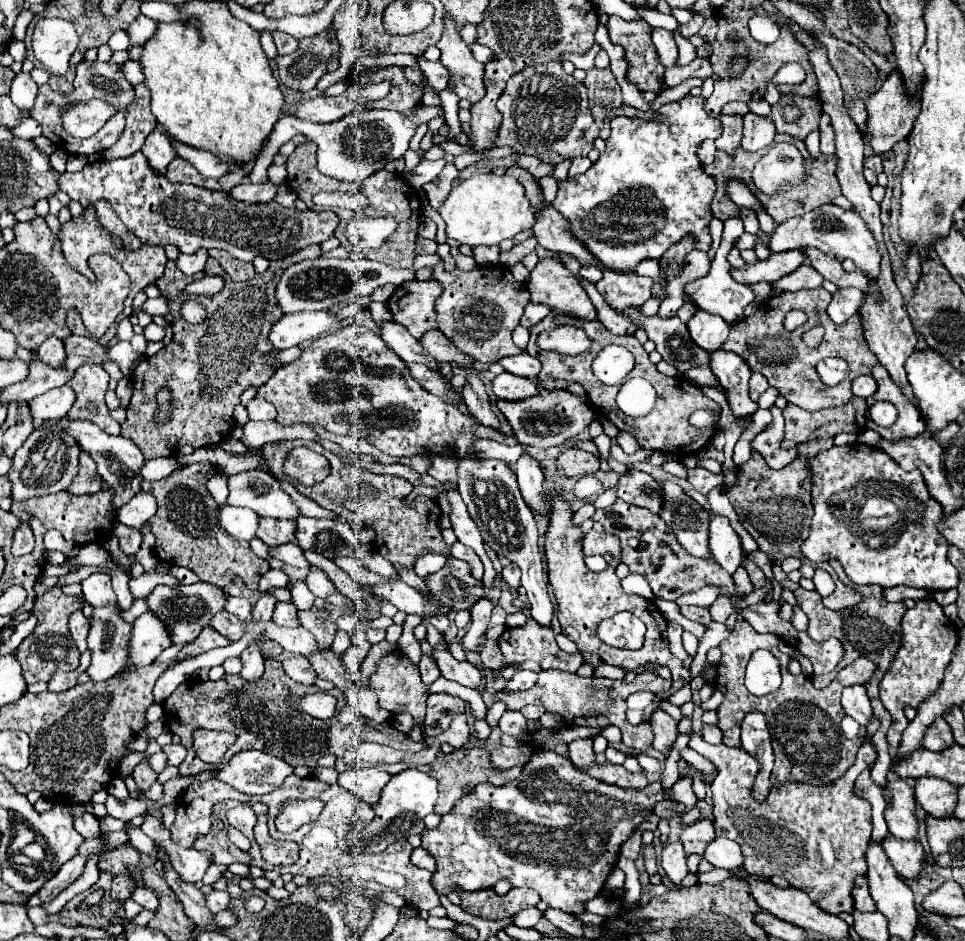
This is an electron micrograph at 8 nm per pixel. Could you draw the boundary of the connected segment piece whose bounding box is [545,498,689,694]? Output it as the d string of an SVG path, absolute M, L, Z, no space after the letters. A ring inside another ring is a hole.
M555 498L551 526L549 526L547 542L545 542L545 556L547 556L549 582L553 586L553 594L555 594L557 608L559 608L557 618L561 622L563 634L567 638L571 638L581 652L595 652L605 664L619 666L625 672L635 672L637 668L641 668L647 662L665 664L673 674L673 690L669 690L669 694L675 694L689 680L689 670L683 666L683 662L679 658L675 658L669 652L669 640L665 636L667 622L665 622L663 614L657 610L657 606L651 600L635 596L635 594L625 594L621 588L621 580L615 574L615 568L609 566L603 572L591 572L583 562L583 550L581 550L579 536L581 536L581 528L571 524L569 504L563 502L561 498ZM621 610L629 610L647 626L645 646L641 646L639 650L613 648L613 646L609 646L597 638L599 622L615 616Z

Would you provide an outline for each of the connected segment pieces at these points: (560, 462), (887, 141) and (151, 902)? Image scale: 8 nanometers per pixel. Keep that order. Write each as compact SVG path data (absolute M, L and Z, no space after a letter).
M569 448L557 456L557 472L565 478L581 478L585 474L595 474L599 470L599 460L585 450Z
M897 72L889 74L887 80L883 82L881 90L877 90L867 102L865 102L865 108L867 108L867 122L865 122L865 130L863 134L869 136L869 146L873 150L873 154L879 154L883 156L887 150L891 150L899 140L903 140L909 130L913 128L913 122L919 114L919 100L911 98L907 92L905 92L905 84L901 84L901 76Z
M137 886L133 892L131 892L131 898L143 906L145 910L155 910L157 908L157 896L153 894L153 890L149 888L143 888L143 886Z

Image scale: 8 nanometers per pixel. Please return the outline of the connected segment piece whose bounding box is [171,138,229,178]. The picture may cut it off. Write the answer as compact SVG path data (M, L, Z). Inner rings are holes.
M171 138L171 146L175 148L177 156L191 162L205 178L221 178L223 174L229 172L229 166L225 162L219 162L215 158L215 154L209 154L207 150L197 150L197 148L187 146L183 142L177 142L173 138Z

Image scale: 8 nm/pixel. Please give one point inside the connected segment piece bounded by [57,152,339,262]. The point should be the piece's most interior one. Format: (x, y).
(158, 212)

